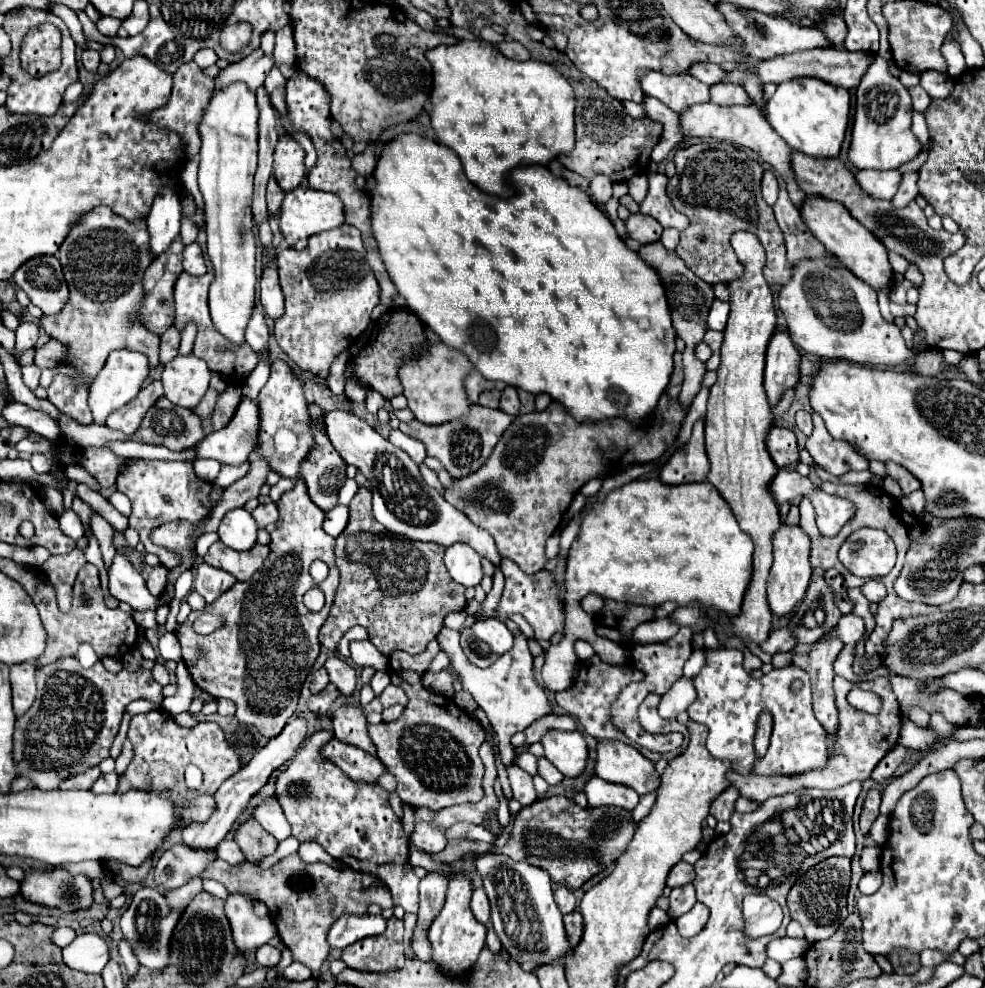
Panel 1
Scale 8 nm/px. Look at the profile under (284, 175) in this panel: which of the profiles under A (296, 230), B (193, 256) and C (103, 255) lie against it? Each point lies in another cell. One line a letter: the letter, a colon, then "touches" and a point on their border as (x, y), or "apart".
A: touches (295, 186)
B: apart
C: apart

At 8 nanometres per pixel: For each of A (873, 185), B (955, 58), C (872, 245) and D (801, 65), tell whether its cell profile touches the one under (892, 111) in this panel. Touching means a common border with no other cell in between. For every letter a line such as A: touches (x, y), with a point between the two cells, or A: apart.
A: touches (877, 169)
B: apart
C: apart
D: touches (865, 71)

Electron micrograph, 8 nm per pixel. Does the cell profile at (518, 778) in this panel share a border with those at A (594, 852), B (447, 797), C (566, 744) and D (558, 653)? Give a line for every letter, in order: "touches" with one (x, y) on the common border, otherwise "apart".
A: touches (531, 804)
B: apart
C: apart
D: apart

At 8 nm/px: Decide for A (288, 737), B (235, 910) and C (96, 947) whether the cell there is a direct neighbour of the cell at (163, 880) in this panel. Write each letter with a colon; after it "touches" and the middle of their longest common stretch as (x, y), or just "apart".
A: touches (197, 848)
B: apart
C: apart

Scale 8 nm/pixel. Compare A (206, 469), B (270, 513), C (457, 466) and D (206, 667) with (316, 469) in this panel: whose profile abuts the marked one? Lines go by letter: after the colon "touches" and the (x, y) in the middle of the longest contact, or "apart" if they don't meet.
A: apart
B: apart
C: apart
D: touches (309, 496)

